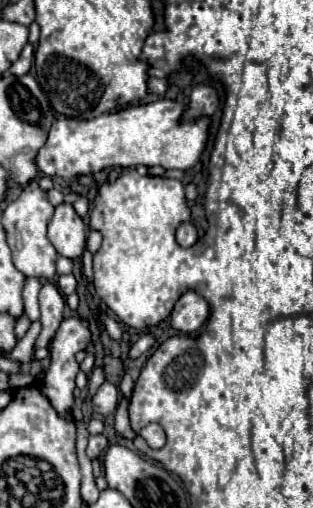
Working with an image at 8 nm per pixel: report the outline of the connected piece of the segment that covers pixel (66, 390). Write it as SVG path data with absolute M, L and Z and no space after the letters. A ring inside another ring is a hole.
M68 317L60 323L54 339L50 341L50 365L48 365L48 371L46 371L40 387L42 387L42 393L48 397L48 401L58 411L60 417L70 417L70 409L74 405L74 395L72 393L74 393L74 387L76 387L74 379L80 371L74 355L86 347L88 339L90 339L88 323L82 321L80 317Z

